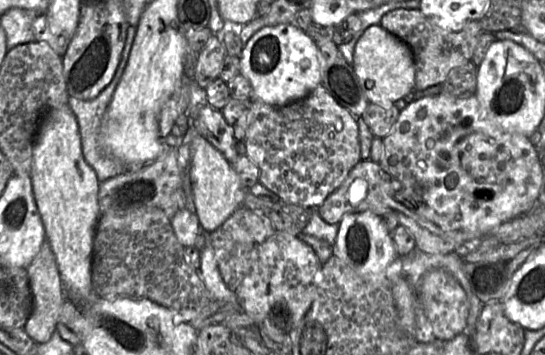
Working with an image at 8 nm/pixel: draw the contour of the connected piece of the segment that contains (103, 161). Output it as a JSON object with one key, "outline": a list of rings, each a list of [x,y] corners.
{"outline":[[[129,25],[127,29],[125,45],[122,51],[120,63],[117,67],[117,70],[110,83],[99,93],[97,97],[95,97],[92,100],[80,100],[69,97],[68,100],[68,106],[75,115],[78,123],[79,132],[81,136],[81,146],[82,146],[83,156],[87,161],[87,163],[95,171],[97,178],[100,182],[115,177],[127,171],[130,168],[120,160],[113,157],[106,148],[104,144],[103,125],[104,125],[104,119],[107,109],[112,100],[115,89],[122,77],[124,69],[127,65],[136,33],[137,33],[137,27]]]}

